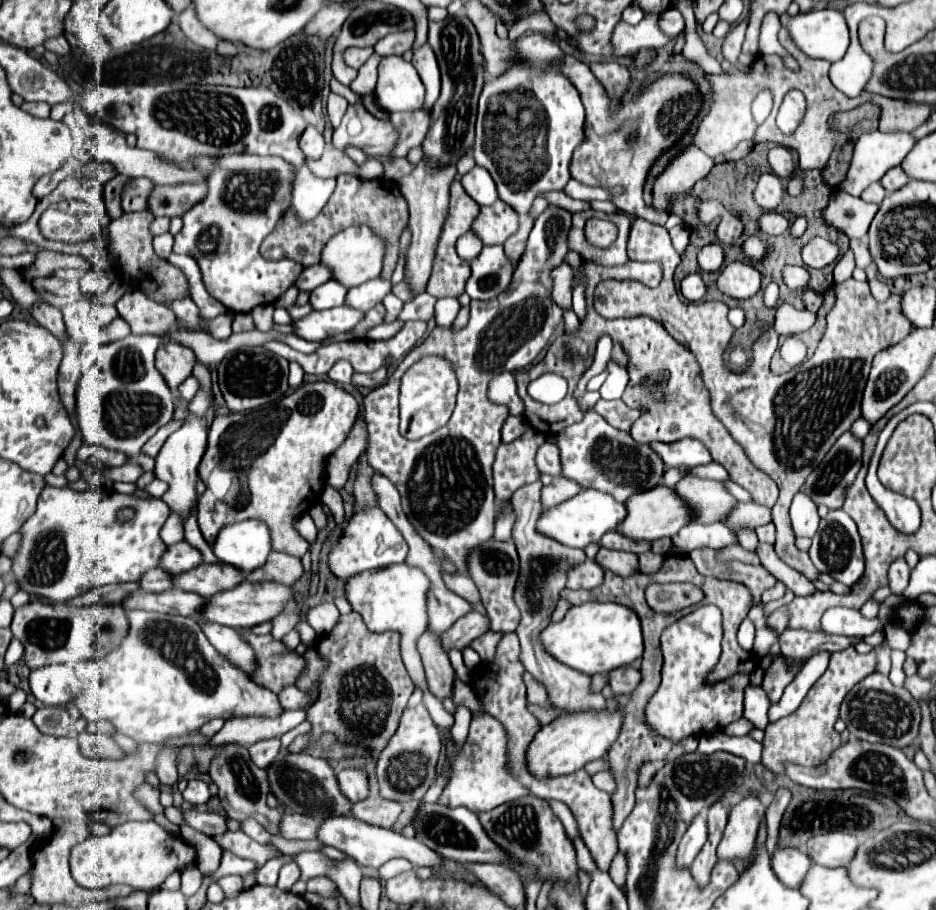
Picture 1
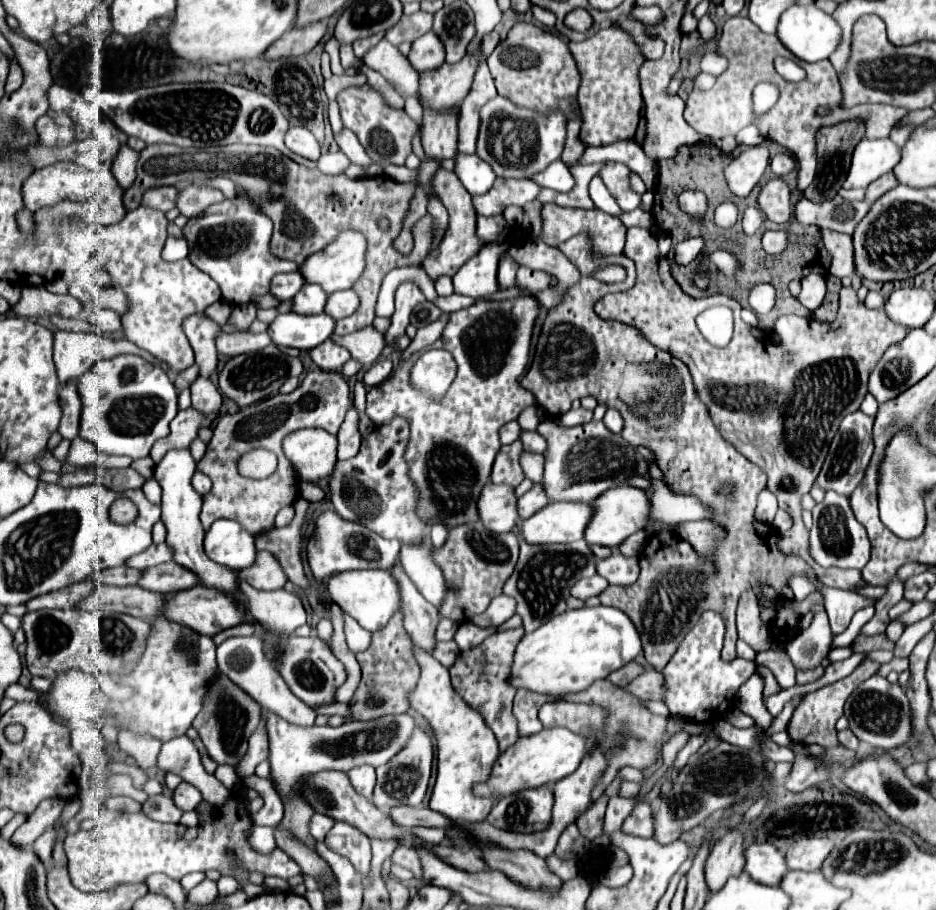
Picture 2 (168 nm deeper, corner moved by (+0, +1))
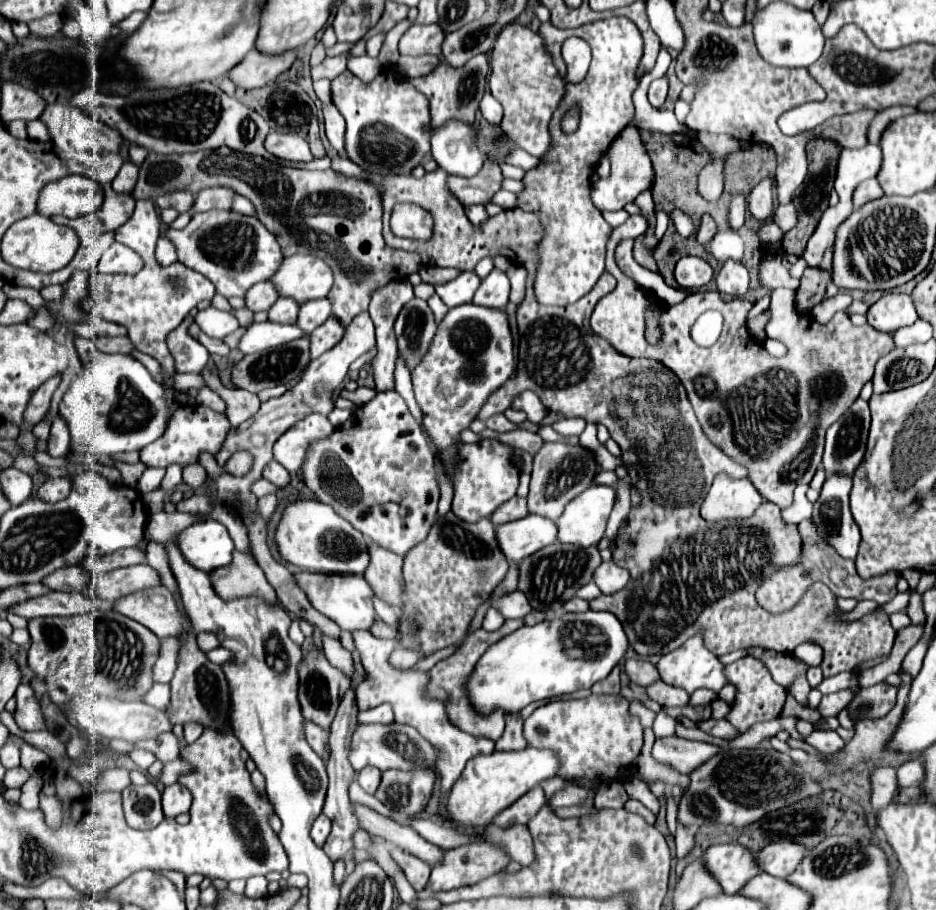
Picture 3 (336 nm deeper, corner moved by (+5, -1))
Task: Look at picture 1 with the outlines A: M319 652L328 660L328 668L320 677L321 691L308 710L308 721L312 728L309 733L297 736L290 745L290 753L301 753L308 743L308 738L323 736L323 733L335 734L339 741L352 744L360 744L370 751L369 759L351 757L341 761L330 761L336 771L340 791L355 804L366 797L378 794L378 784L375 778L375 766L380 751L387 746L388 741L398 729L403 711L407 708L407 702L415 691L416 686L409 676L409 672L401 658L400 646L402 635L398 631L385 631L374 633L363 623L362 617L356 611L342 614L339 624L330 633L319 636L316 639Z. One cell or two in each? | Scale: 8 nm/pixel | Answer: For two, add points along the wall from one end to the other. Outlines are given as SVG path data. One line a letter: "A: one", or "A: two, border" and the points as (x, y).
A: two, border (336, 772), (348, 767), (363, 768), (369, 777), (369, 792), (371, 794)

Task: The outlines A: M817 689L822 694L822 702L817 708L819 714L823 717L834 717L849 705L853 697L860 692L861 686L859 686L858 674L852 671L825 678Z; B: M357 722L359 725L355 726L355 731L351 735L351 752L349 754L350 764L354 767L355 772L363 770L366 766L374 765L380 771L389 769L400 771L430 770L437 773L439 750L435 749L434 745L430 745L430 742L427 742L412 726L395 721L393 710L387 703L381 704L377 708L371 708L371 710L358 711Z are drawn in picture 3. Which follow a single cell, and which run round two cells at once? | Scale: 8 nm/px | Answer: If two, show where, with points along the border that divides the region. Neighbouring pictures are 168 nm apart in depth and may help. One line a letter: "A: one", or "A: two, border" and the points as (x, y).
A: two, border (855, 694), (846, 688), (822, 695)
B: two, border (394, 721), (386, 724), (376, 722), (359, 724)

